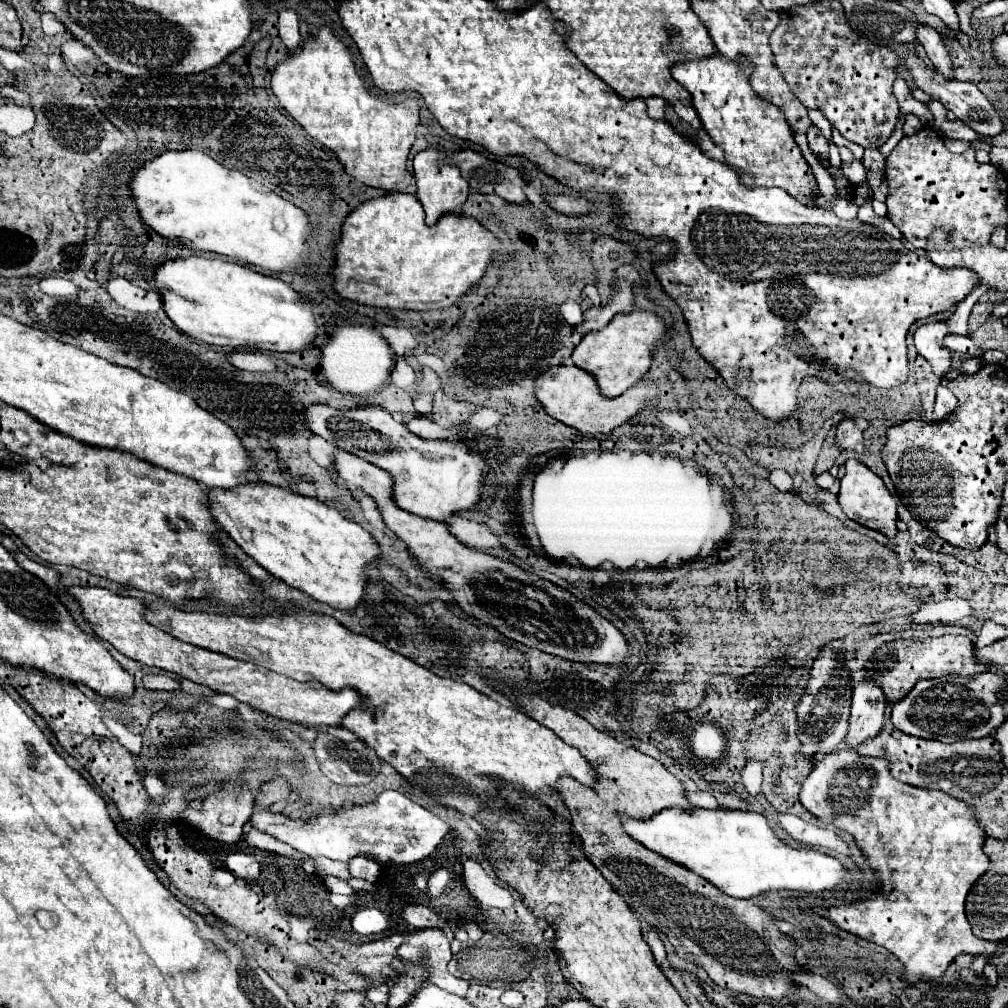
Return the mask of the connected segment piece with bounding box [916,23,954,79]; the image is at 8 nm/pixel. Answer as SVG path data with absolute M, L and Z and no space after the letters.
M922 23L922 25L916 27L916 39L924 45L934 69L940 71L942 75L946 75L948 79L952 79L954 77L952 75L952 61L950 61L950 55L946 51L944 43L942 43L940 33L934 27Z

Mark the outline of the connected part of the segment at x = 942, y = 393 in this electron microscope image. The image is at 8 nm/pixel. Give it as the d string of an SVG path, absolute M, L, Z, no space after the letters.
M940 385L938 387L938 393L936 393L936 407L934 407L934 421L942 421L942 419L948 419L954 411L956 411L956 407L958 407L958 399L956 399L956 395L948 389L948 387L944 387L944 385Z

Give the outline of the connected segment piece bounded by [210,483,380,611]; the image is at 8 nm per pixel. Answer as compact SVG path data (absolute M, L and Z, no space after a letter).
M250 483L230 491L210 489L210 499L218 525L276 579L340 611L356 609L366 597L368 567L380 559L380 545L334 507L268 483Z

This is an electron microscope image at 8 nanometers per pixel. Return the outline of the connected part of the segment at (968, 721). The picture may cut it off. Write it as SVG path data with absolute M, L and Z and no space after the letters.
M992 671L974 677L944 675L938 679L922 679L904 699L892 705L892 723L906 735L938 739L942 743L980 739L992 735L1006 719L1004 701L1000 699L1004 687L1006 679Z

